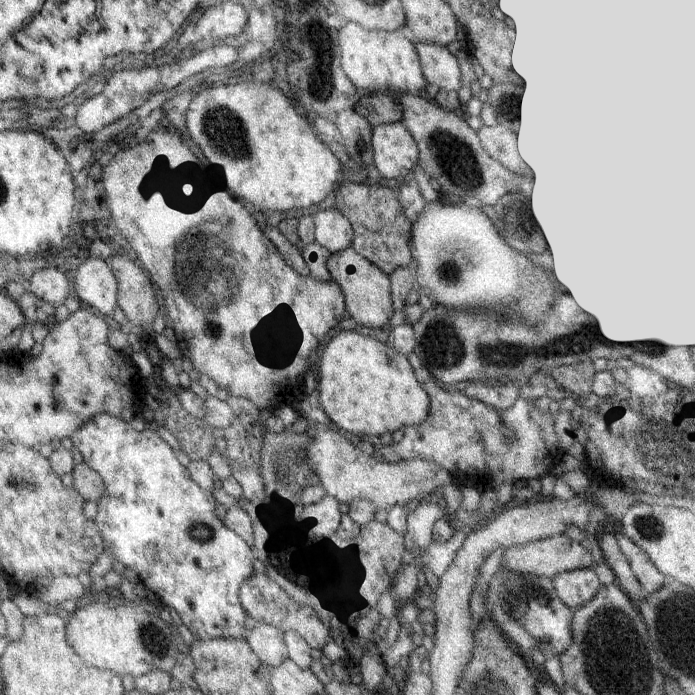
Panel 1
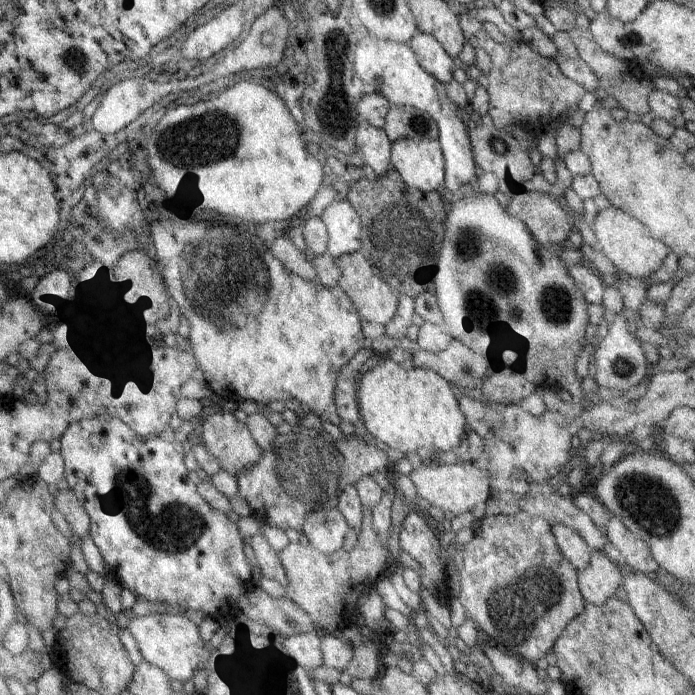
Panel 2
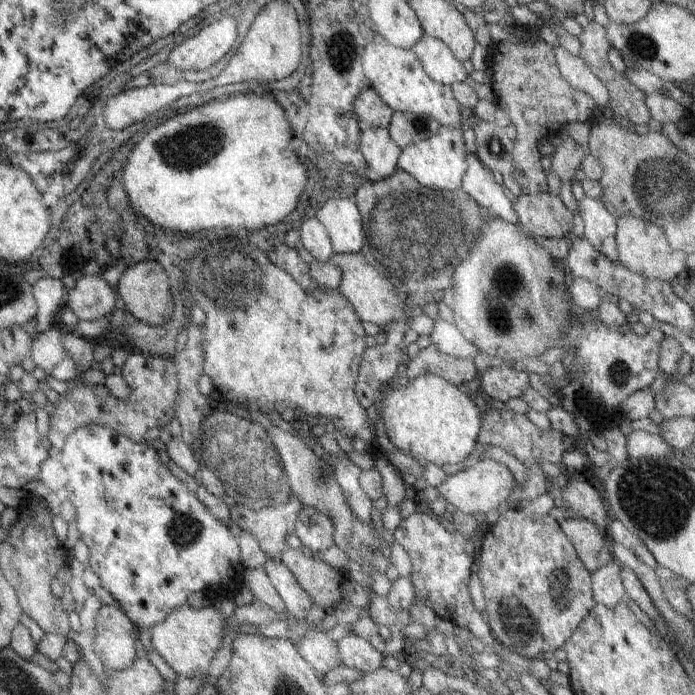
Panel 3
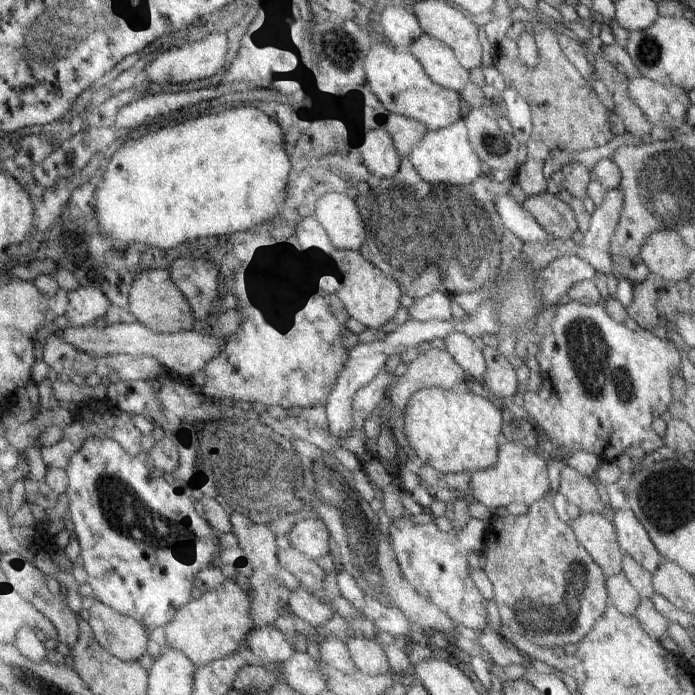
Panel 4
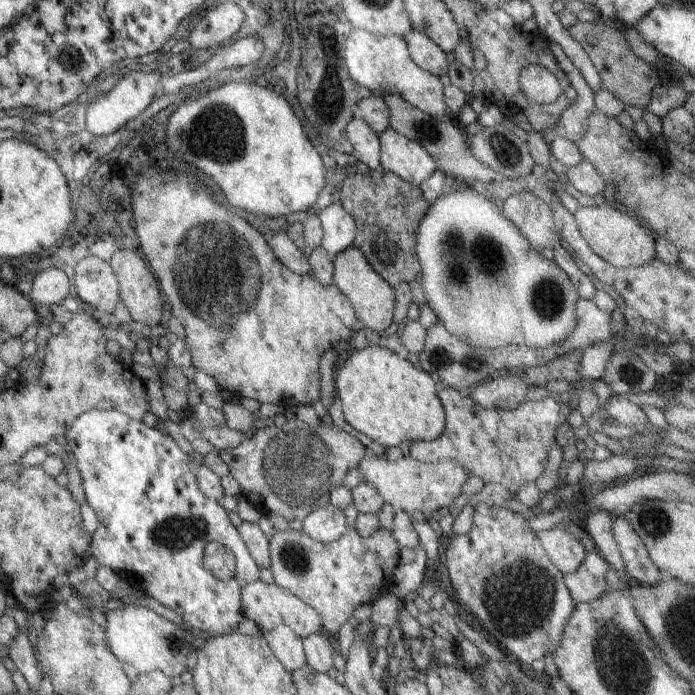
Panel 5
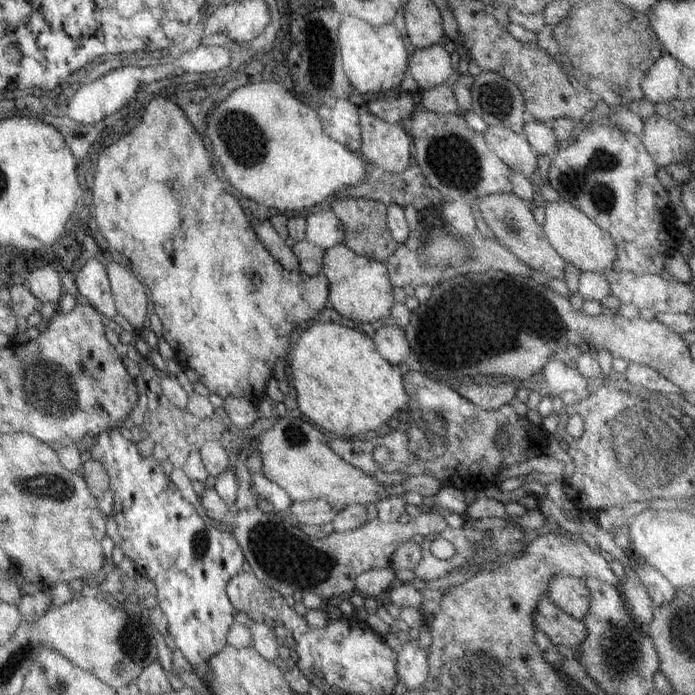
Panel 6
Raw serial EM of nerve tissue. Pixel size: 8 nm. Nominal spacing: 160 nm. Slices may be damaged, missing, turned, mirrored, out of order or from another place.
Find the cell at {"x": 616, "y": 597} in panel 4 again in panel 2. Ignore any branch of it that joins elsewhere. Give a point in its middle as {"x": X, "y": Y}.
{"x": 599, "y": 582}

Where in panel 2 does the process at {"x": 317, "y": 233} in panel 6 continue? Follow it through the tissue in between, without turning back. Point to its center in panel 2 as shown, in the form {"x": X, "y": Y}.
{"x": 343, "y": 225}

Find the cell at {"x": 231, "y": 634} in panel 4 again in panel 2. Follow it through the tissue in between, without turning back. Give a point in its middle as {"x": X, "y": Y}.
{"x": 170, "y": 641}

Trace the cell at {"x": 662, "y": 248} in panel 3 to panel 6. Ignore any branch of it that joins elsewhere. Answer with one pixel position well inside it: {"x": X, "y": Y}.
{"x": 578, "y": 240}

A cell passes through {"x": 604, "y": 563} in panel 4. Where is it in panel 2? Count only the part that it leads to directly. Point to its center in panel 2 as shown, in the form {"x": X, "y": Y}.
{"x": 570, "y": 544}

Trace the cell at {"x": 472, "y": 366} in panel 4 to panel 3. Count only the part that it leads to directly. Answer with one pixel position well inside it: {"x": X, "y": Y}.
{"x": 445, "y": 337}

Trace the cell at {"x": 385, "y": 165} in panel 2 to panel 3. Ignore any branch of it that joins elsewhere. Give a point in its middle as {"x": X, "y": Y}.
{"x": 381, "y": 155}

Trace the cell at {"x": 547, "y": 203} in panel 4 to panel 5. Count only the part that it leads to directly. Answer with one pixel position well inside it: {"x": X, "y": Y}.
{"x": 531, "y": 215}

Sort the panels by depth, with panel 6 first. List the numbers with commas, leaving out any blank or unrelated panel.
6, 1, 5, 2, 3, 4

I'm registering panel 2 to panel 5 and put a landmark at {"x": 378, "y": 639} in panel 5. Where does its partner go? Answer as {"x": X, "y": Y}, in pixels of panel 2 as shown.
{"x": 378, "y": 639}

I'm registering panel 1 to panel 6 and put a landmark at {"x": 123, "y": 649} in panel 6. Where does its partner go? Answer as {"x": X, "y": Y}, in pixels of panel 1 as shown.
{"x": 118, "y": 647}

